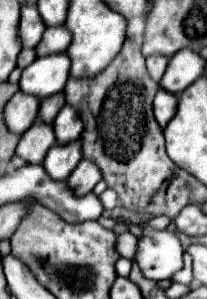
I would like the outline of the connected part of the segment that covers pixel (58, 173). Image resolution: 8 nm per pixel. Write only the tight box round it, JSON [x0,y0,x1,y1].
[42,141,82,181]

